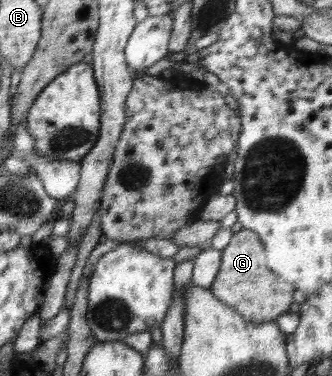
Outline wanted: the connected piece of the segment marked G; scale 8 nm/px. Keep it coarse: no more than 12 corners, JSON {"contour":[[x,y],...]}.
{"contour":[[242,228],[209,288],[252,323],[274,321],[292,285],[265,282],[265,248]]}

